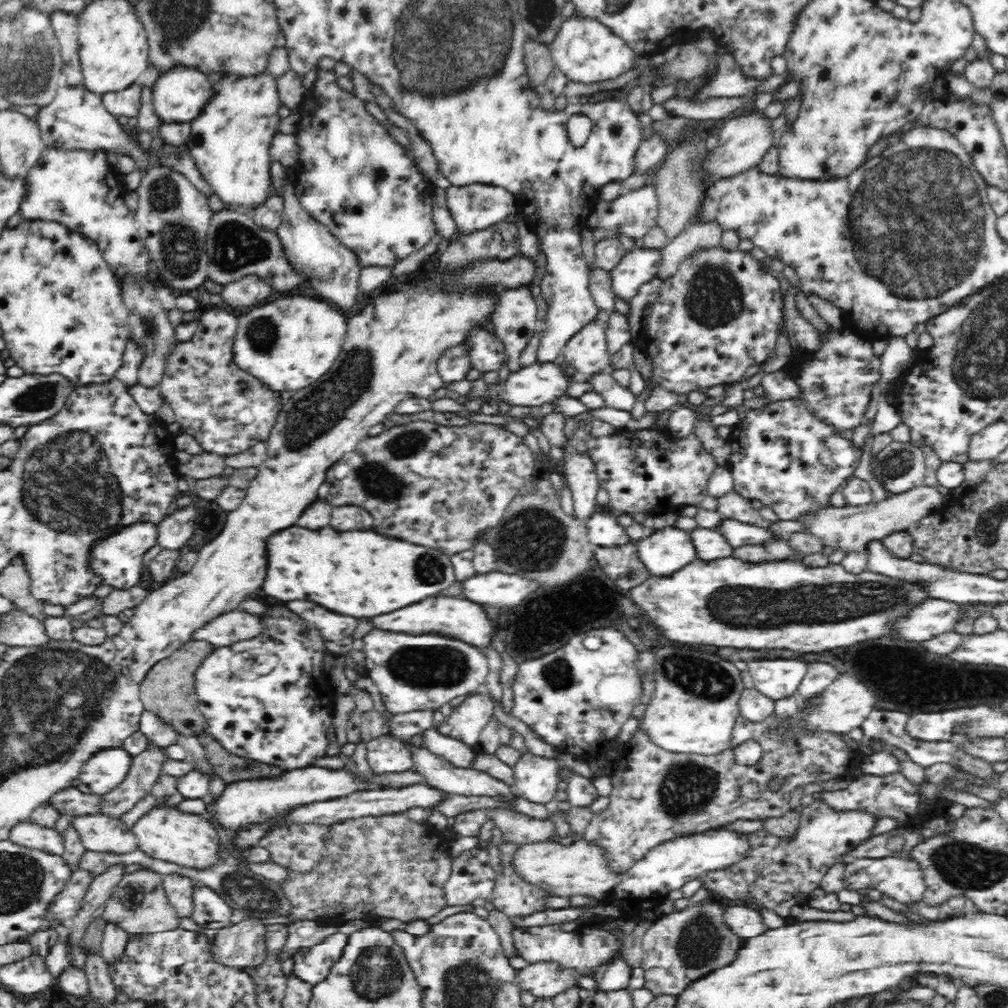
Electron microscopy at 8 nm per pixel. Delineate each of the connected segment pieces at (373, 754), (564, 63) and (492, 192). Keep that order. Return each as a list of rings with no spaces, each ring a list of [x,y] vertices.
[[[390,734],[367,743],[367,761],[375,774],[398,774],[413,770],[410,753],[396,736]]]
[[[573,14],[564,18],[549,48],[554,65],[573,82],[584,84],[616,79],[637,66],[638,54],[626,41],[598,19]]]
[[[473,185],[472,187],[454,188],[450,186],[444,192],[455,231],[460,236],[470,236],[474,232],[482,232],[494,224],[505,222],[510,214],[520,212],[516,207],[516,198],[501,187],[490,187],[486,185]]]

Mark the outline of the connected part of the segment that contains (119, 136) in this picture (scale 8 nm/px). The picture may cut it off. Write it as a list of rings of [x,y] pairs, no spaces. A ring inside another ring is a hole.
[[[62,86],[54,100],[43,106],[35,118],[42,131],[45,146],[74,147],[114,152],[129,158],[135,170],[146,173],[156,158],[156,164],[162,160],[159,152],[156,154],[152,148],[144,148],[138,139],[137,131],[130,131],[127,126],[118,122],[118,117],[111,114],[102,104],[101,94],[90,92],[84,86]]]

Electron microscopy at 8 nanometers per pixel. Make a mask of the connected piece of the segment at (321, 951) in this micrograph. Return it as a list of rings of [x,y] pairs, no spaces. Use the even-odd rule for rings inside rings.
[[[334,932],[318,944],[297,948],[290,956],[293,975],[312,986],[324,980],[340,958],[346,941],[346,934]]]

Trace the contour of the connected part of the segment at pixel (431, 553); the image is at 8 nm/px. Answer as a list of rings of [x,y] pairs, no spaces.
[[[290,526],[268,536],[264,546],[266,546],[268,566],[266,566],[266,578],[264,578],[262,590],[266,594],[280,598],[284,602],[310,600],[334,612],[346,612],[348,616],[356,616],[356,618],[376,616],[376,614],[400,608],[402,604],[412,604],[414,600],[437,596],[442,590],[457,582],[450,555],[438,549],[406,542],[406,540],[388,538],[386,534],[380,534],[374,530],[338,532],[332,526],[318,528],[318,530]]]

